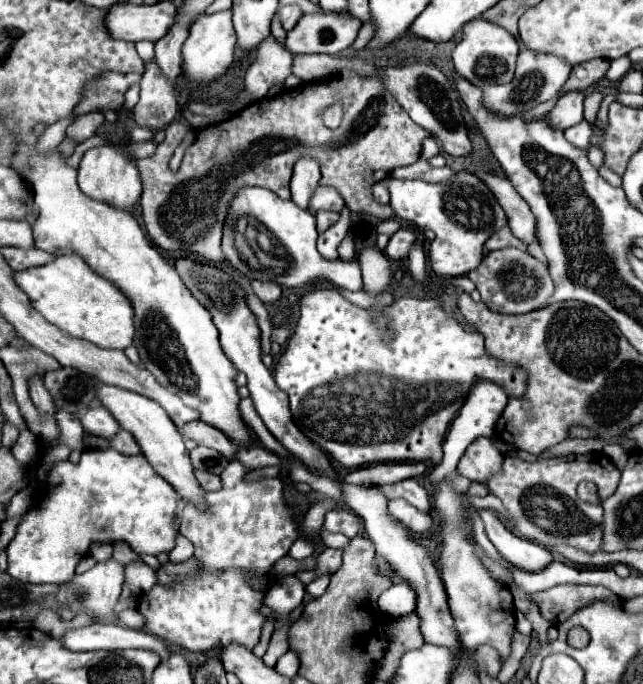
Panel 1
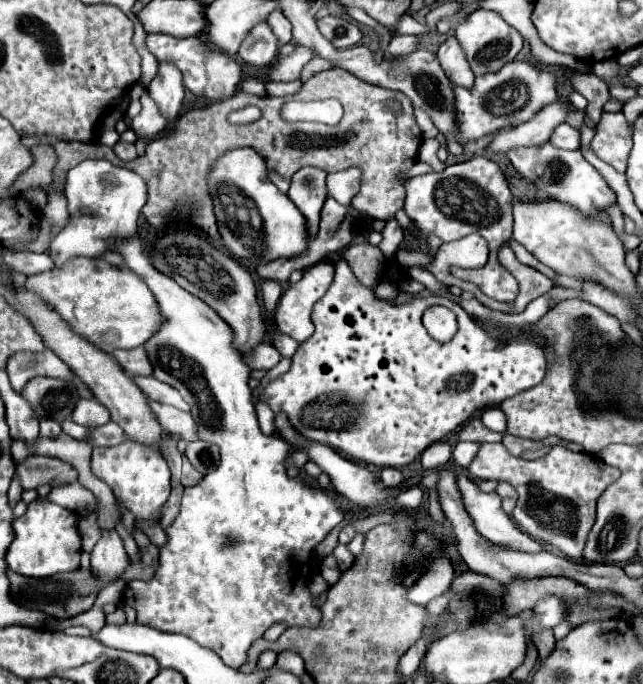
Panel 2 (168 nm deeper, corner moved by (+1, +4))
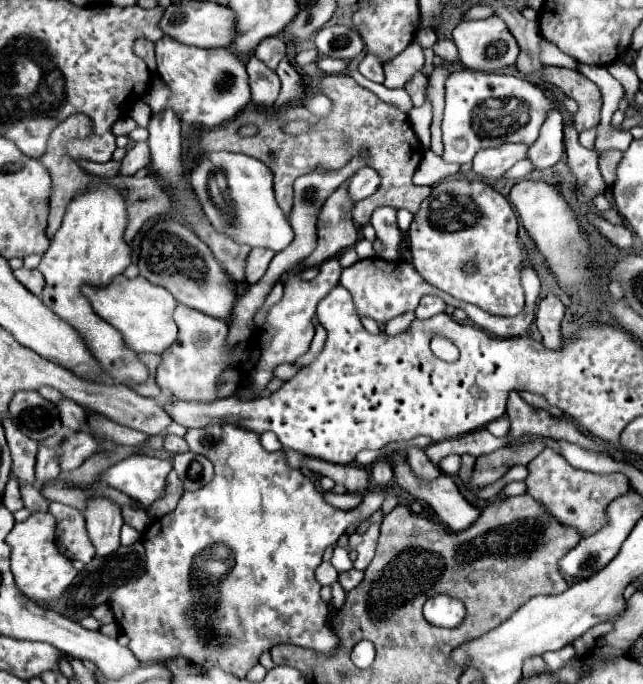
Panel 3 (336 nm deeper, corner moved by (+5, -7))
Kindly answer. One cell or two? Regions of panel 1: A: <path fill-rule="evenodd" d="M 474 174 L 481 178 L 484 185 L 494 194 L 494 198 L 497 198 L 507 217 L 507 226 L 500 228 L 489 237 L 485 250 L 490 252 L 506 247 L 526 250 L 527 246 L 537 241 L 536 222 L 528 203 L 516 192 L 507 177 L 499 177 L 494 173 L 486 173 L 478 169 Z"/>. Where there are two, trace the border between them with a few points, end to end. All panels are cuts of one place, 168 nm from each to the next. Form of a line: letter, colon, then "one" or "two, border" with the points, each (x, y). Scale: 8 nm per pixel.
A: two, border (506, 226), (516, 236), (527, 245)

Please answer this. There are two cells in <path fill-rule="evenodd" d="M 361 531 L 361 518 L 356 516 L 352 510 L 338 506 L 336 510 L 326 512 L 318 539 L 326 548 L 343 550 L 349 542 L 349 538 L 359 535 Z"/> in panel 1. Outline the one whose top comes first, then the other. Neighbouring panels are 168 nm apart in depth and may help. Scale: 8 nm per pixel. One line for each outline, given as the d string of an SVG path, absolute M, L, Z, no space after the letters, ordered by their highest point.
M338 506L336 510L327 511L323 521L323 528L331 533L340 533L348 538L359 535L362 531L362 522L352 510Z
M322 528L321 533L319 533L318 539L324 544L324 547L336 550L343 550L349 542L349 538L346 537L346 535L331 533L331 531L327 531L327 529L324 528Z

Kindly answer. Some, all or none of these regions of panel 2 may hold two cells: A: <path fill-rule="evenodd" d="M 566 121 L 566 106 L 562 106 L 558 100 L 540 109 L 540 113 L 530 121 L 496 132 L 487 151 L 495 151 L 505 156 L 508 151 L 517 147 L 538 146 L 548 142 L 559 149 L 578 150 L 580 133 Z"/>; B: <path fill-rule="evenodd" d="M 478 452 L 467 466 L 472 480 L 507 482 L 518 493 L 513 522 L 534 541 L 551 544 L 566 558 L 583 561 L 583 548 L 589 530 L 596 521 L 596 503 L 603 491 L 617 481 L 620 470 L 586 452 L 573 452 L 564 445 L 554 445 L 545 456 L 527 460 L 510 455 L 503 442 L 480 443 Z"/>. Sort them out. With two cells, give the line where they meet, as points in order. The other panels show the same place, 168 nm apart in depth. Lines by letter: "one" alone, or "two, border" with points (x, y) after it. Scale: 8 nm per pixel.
A: two, border (565, 122), (561, 122), (552, 131), (548, 138), (549, 141)
B: one

